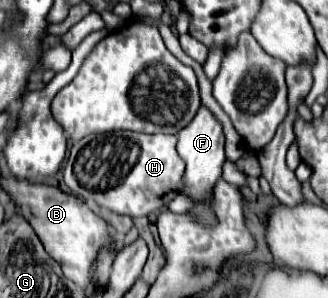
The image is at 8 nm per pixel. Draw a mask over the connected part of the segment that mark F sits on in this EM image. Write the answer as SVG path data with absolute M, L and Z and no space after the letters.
M201 105L195 119L179 131L179 143L177 143L177 153L181 155L181 159L185 161L187 169L185 169L185 193L197 201L201 201L201 205L197 205L193 209L193 213L199 217L201 223L213 223L213 213L209 211L211 205L211 191L215 187L215 183L221 179L221 167L225 161L225 151L223 151L223 127L221 123L215 119L215 115Z

